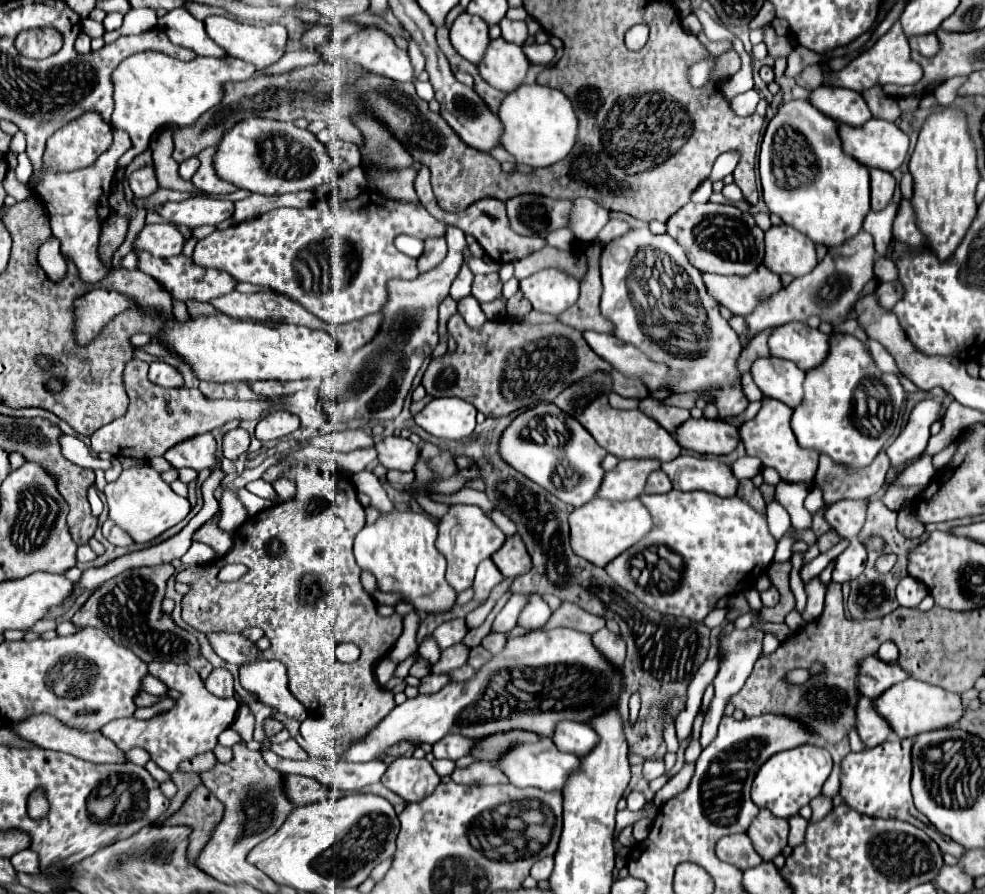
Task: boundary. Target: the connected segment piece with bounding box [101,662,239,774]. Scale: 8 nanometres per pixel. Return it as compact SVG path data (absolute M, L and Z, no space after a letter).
M151 662L149 674L165 682L169 688L175 688L181 692L181 698L177 700L177 706L171 708L167 714L153 716L151 720L137 720L137 718L121 718L113 720L107 726L101 728L101 732L117 742L117 746L127 752L135 746L145 748L151 754L151 760L157 762L167 772L175 772L183 760L189 760L197 754L203 754L207 750L213 750L217 746L217 736L231 726L235 712L239 708L239 702L235 698L217 698L213 696L201 676L187 664L173 664L173 662Z

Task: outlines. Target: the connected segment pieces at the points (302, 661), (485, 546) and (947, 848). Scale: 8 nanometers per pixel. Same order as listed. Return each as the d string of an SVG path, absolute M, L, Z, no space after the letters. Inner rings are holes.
M291 466L283 474L291 478L297 486L297 494L293 500L275 504L255 516L249 518L249 542L247 542L247 520L233 534L233 550L227 552L221 560L215 560L205 566L189 566L177 572L177 582L189 582L191 590L183 598L183 620L201 632L241 632L251 626L259 626L265 636L271 640L271 648L261 651L258 661L277 658L287 666L289 674L289 690L293 696L315 717L308 716L300 724L300 728L308 728L302 736L304 741L299 745L307 752L309 759L320 759L328 762L334 769L347 742L365 736L375 724L379 724L395 706L393 694L379 690L373 666L387 656L397 638L403 632L403 616L379 616L375 608L375 600L361 586L361 568L353 560L351 542L359 532L357 526L349 526L345 520L335 514L335 498L337 498L337 480L333 476L323 476L305 466ZM241 562L249 566L249 572L231 584L223 584L217 580L219 570L225 564ZM339 642L353 642L361 648L359 660L351 664L341 664L335 658L335 646Z
M455 504L449 512L439 520L439 536L437 550L447 558L447 582L459 594L471 588L475 570L481 560L489 558L495 550L499 550L505 542L505 534L483 514L479 506Z
M889 738L883 744L875 748L867 748L863 752L849 752L841 766L841 796L843 802L847 802L851 808L859 810L867 816L879 816L879 818L897 818L907 820L915 824L917 828L925 830L931 840L939 844L939 848L947 854L953 854L959 858L965 848L961 844L953 842L949 836L941 834L913 804L911 796L911 738Z

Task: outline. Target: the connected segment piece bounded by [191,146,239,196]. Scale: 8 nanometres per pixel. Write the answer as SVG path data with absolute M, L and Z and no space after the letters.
M211 146L211 148L205 148L197 154L201 166L199 170L193 174L191 182L201 188L203 192L209 192L209 194L233 194L237 192L239 188L233 186L231 182L225 182L223 178L217 178L217 172L213 170L213 154L217 152L217 146Z

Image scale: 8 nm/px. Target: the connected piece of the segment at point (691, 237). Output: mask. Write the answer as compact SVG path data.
M689 202L673 218L669 218L667 234L685 248L689 262L701 272L745 276L753 274L753 270L757 270L765 258L765 232L749 212L743 212L731 204Z

